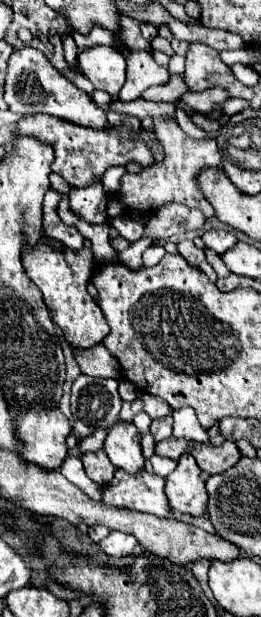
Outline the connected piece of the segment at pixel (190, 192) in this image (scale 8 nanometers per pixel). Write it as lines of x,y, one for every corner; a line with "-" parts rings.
159,117
153,119
153,127
157,133
157,139
161,141
163,149
165,149
165,159
131,175
125,173
121,177
121,187
115,193
115,199
119,203
123,203
127,209
131,211
153,211
155,205
165,205
165,203
183,203
187,207
199,209
209,217
209,209
211,209
211,217
213,207
211,203
205,201
203,191
197,185
197,177
201,173
201,169
205,167
220,167
221,153
217,143
213,139
191,139
179,125
177,121
159,121

